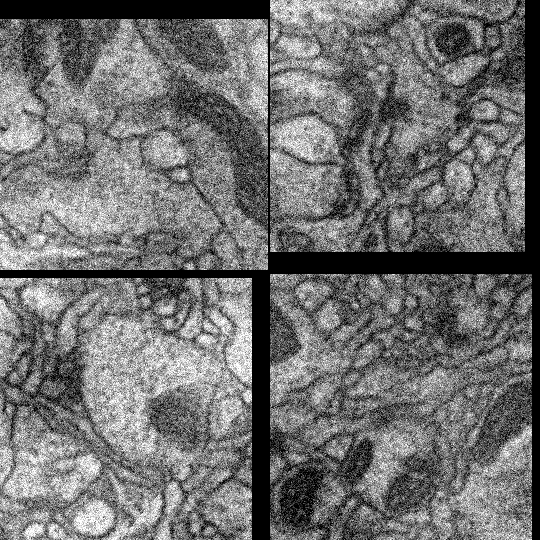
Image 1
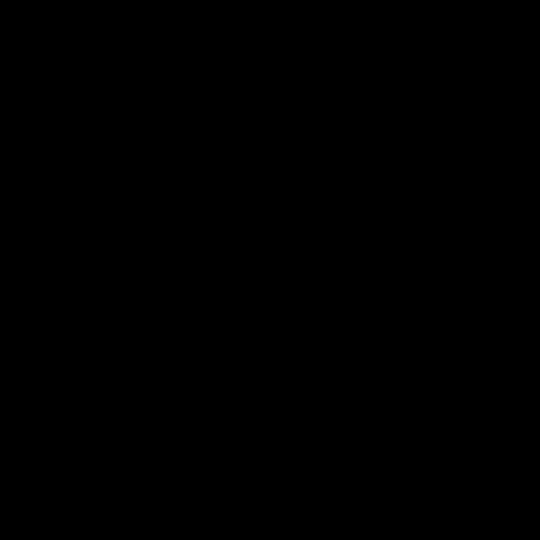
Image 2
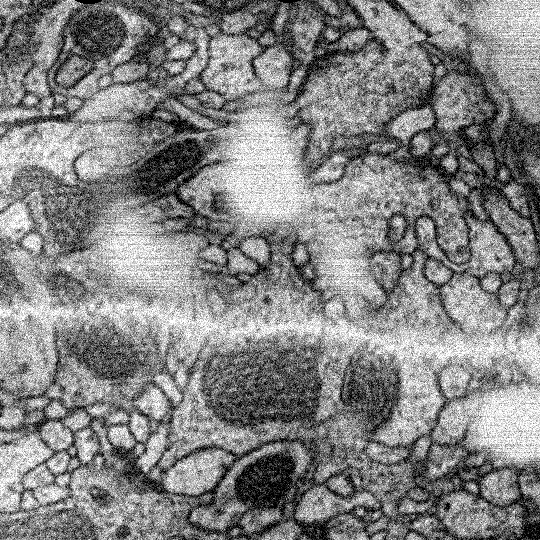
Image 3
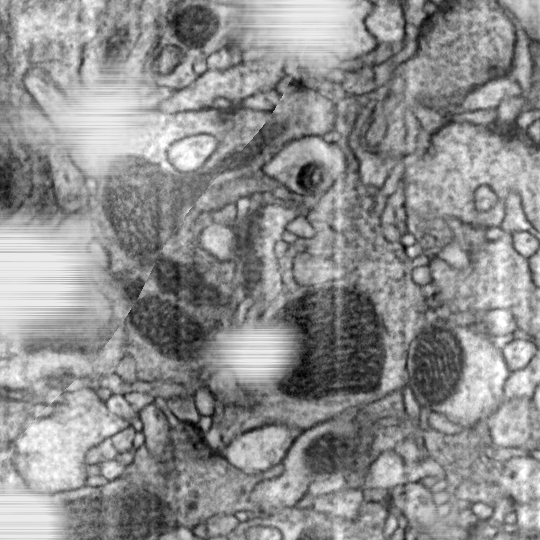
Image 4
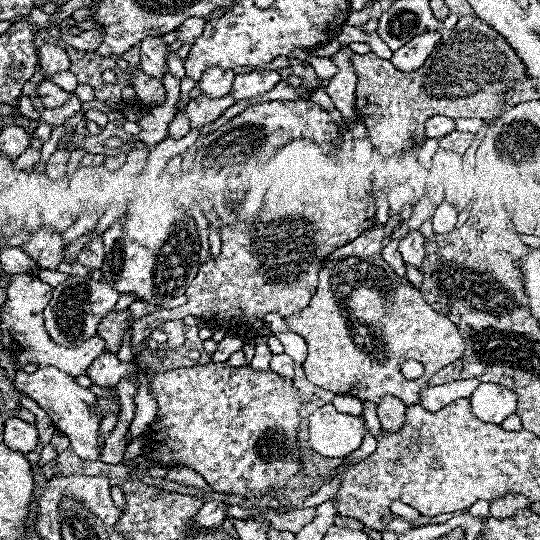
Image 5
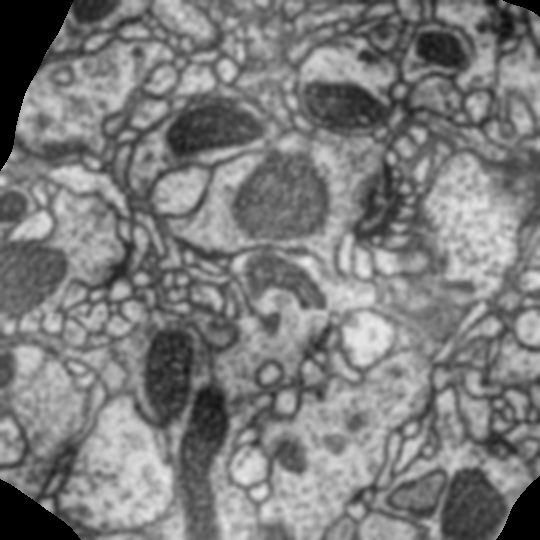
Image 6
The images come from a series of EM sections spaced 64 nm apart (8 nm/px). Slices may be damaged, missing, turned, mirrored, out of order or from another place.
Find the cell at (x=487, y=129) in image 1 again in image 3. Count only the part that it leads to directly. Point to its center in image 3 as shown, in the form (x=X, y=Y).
(x=40, y=476)

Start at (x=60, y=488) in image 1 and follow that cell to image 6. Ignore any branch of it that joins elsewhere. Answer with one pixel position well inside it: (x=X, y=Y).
(x=531, y=280)

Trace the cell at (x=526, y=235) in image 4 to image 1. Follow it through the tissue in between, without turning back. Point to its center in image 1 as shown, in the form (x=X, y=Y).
(x=48, y=302)

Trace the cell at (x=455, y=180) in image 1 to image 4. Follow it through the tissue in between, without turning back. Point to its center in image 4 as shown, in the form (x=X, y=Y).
(x=156, y=426)

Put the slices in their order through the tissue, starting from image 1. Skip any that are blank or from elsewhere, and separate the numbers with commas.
1, 5, 6, 3, 4

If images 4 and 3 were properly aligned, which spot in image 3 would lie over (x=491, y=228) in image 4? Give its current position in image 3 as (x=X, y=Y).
(x=405, y=258)

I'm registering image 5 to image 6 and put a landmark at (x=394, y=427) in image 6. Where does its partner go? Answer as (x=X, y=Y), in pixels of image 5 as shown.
(x=390, y=503)

